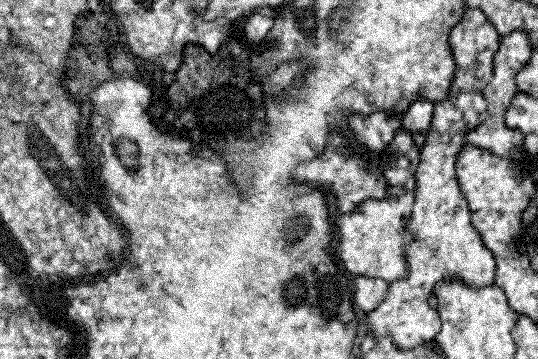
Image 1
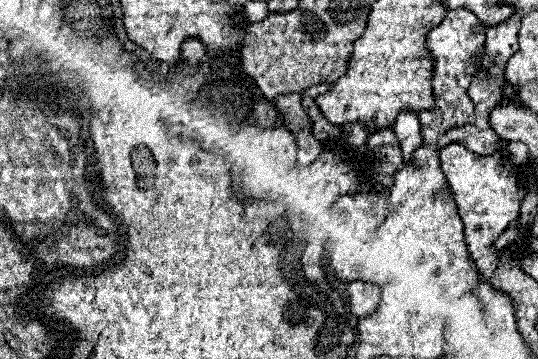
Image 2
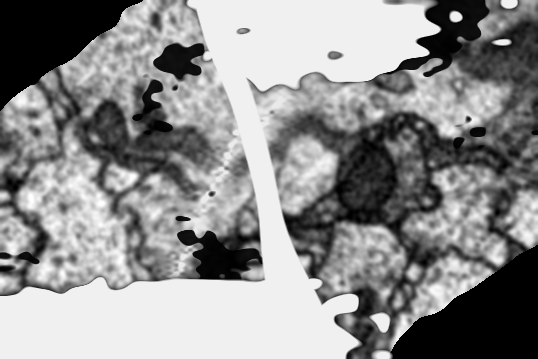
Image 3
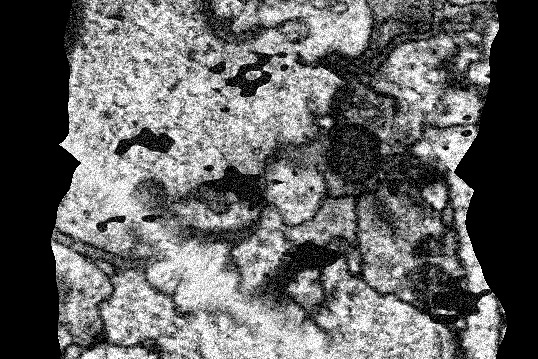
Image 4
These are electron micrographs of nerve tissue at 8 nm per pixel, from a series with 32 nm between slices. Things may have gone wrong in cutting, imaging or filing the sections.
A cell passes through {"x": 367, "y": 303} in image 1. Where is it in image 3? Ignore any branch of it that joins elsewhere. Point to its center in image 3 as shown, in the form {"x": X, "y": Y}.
{"x": 117, "y": 178}

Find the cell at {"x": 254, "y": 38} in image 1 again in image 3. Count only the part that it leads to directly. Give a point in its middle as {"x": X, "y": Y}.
{"x": 412, "y": 273}

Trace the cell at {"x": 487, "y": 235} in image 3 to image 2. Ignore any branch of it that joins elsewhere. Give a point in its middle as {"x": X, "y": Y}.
{"x": 160, "y": 19}

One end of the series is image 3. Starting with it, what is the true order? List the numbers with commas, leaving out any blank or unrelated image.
3, 2, 4, 1

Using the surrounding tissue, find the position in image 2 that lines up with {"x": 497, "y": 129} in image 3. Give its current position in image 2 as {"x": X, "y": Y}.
{"x": 92, "y": 45}

